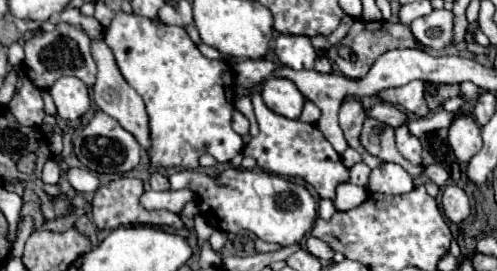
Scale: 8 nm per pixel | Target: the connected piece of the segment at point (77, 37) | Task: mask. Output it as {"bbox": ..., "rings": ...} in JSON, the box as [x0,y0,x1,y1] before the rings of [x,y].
{"bbox":[24,22,98,90],"rings":[[[58,22],[52,32],[46,32],[46,34],[40,34],[40,36],[32,36],[24,44],[24,52],[26,52],[24,70],[26,70],[28,80],[36,88],[44,88],[44,90],[48,90],[60,76],[76,76],[82,82],[86,82],[88,86],[94,86],[98,68],[96,68],[96,62],[92,58],[90,46],[92,46],[90,36],[82,28],[72,26],[68,22]]]}

